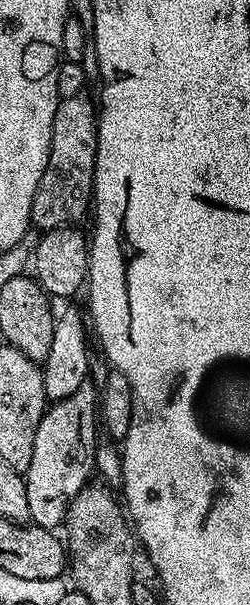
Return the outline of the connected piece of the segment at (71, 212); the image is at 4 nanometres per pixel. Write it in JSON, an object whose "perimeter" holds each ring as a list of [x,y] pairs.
{"perimeter":[[[79,94],[66,99],[59,99],[56,118],[52,118],[52,142],[48,154],[48,166],[44,166],[44,174],[40,178],[40,186],[36,186],[36,194],[32,198],[30,222],[35,229],[49,230],[63,226],[74,226],[82,215],[87,215],[92,204],[94,191],[94,159],[98,149],[98,113],[95,101],[90,101],[86,94]]]}

